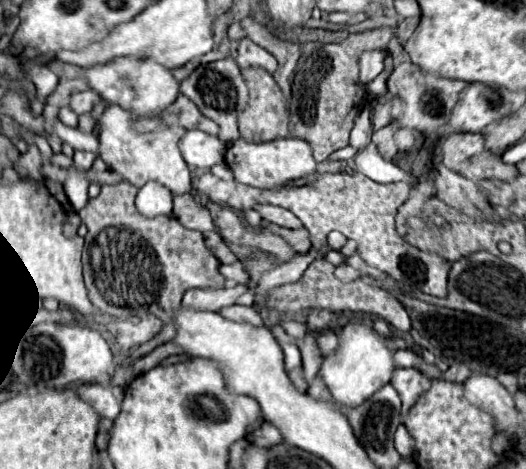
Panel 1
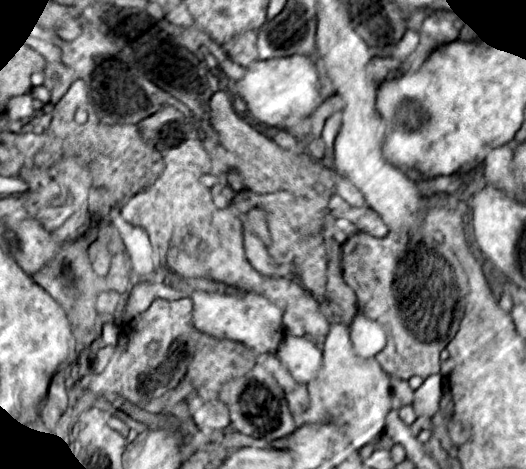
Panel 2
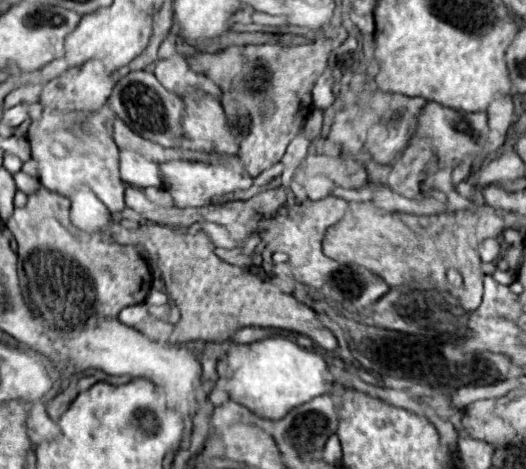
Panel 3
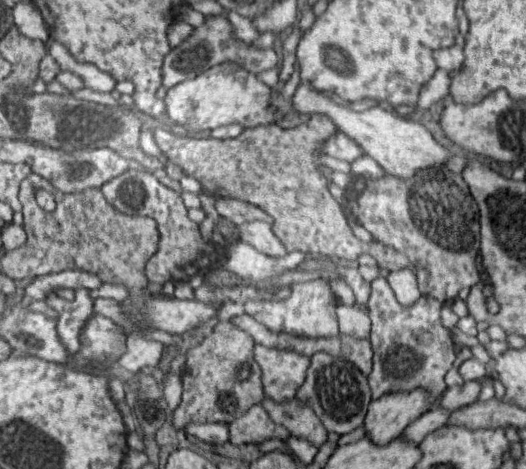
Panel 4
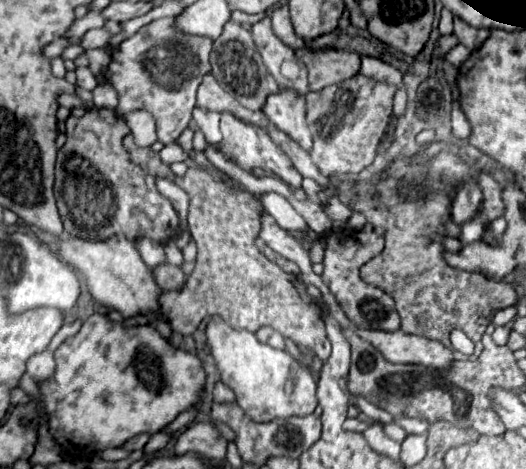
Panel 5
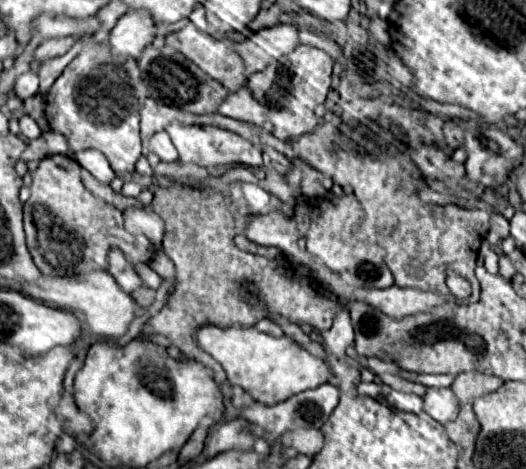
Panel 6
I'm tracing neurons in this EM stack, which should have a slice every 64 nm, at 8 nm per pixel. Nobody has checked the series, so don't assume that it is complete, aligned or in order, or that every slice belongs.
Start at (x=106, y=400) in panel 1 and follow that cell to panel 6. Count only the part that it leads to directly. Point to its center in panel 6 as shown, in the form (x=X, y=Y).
(x=72, y=418)

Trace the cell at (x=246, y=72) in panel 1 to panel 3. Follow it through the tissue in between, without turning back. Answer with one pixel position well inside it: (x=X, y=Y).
(x=205, y=128)

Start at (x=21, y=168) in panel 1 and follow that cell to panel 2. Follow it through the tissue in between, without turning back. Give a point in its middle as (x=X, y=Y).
(x=456, y=435)

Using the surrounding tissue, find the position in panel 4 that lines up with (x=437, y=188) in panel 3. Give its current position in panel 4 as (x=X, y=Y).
(x=60, y=294)

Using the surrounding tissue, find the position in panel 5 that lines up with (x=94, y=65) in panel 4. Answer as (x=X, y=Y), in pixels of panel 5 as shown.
(x=372, y=450)

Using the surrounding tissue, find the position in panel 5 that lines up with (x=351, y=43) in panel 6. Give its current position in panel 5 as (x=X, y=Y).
(x=417, y=84)

